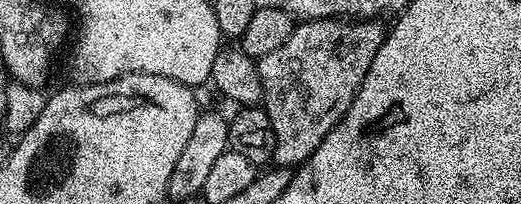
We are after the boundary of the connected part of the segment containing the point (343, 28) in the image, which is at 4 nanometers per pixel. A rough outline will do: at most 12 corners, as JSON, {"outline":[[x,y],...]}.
{"outline":[[374,17],[302,21],[257,60],[273,162],[342,120],[382,44]]}

